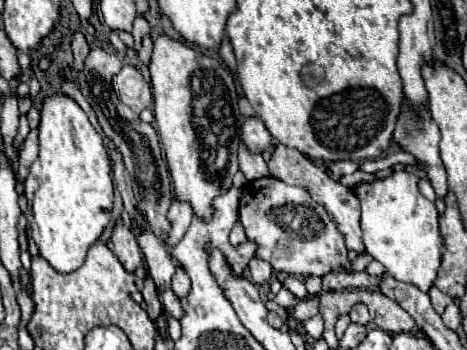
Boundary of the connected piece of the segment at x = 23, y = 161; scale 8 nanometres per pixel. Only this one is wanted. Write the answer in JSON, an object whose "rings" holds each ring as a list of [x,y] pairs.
{"rings":[[[31,130],[27,140],[25,140],[25,146],[19,154],[19,160],[17,160],[17,176],[19,176],[21,184],[25,182],[25,178],[29,174],[29,166],[37,158],[37,152],[39,152],[39,148],[37,148],[37,130]]]}

